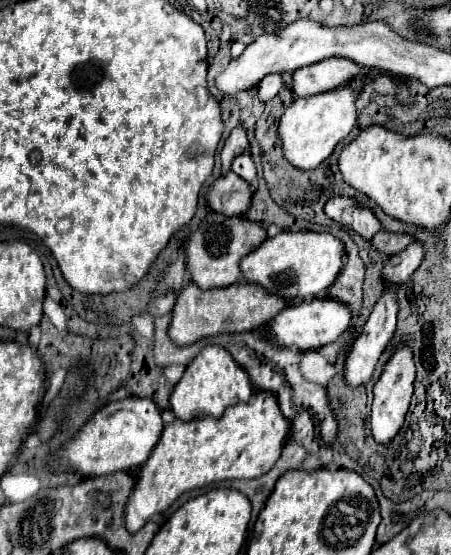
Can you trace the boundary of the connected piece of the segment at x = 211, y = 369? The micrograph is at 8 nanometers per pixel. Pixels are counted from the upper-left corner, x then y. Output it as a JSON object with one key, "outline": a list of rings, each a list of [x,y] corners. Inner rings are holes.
{"outline":[[[205,346],[193,362],[185,368],[183,378],[171,392],[171,410],[179,420],[193,420],[199,416],[219,418],[223,412],[239,402],[247,402],[253,392],[247,372],[231,358],[231,354],[221,346]]]}

